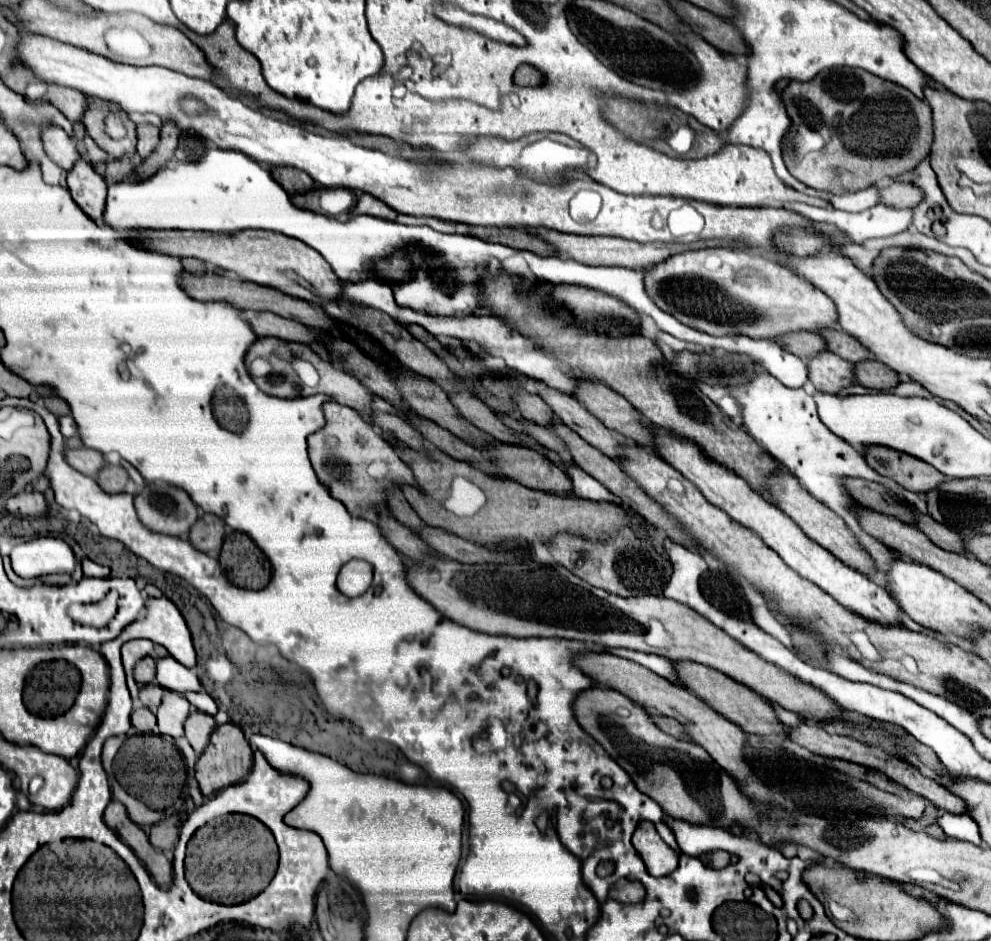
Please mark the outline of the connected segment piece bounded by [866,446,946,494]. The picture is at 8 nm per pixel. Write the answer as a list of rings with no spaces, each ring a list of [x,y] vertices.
[[[868,446],[866,448],[866,462],[882,476],[892,478],[898,482],[902,488],[912,490],[912,492],[930,492],[938,488],[942,482],[946,482],[946,476],[936,472],[934,466],[910,458],[908,454],[896,452],[892,448],[884,446]]]

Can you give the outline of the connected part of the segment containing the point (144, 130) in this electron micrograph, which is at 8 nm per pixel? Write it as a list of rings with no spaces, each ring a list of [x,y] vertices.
[[[138,124],[136,130],[138,130],[138,146],[136,146],[136,150],[138,150],[138,156],[142,160],[146,160],[154,152],[154,148],[158,146],[160,128],[156,128],[152,124]]]

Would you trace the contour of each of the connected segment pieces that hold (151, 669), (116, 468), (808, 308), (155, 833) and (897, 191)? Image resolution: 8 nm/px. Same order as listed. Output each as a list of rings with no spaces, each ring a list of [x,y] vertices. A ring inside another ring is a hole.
[[[152,656],[142,658],[136,668],[134,668],[134,680],[142,686],[142,684],[152,684],[154,682],[154,674],[156,674],[156,662]]]
[[[104,464],[104,468],[96,476],[96,482],[104,492],[116,494],[124,490],[128,482],[128,472],[120,464]]]
[[[690,250],[674,254],[668,258],[668,262],[662,262],[652,270],[654,274],[646,274],[646,290],[654,298],[656,306],[668,314],[674,314],[674,318],[678,318],[682,324],[710,336],[742,334],[750,338],[774,340],[778,336],[802,330],[828,330],[836,324],[836,306],[822,290],[806,282],[802,276],[794,274],[794,270],[788,266],[750,250]],[[744,266],[754,266],[760,272],[766,272],[766,280],[756,278],[750,284],[736,282],[734,272]]]
[[[170,816],[170,818],[164,818],[160,824],[152,826],[150,828],[150,842],[154,844],[154,848],[162,850],[162,852],[172,852],[174,846],[176,846],[176,832],[180,830],[180,822]]]
[[[892,180],[886,188],[880,188],[880,198],[886,206],[892,206],[892,208],[914,208],[922,202],[924,194],[918,186],[910,182]]]

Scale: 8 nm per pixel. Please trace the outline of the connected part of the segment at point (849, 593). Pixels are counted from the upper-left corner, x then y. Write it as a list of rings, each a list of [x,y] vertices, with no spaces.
[[[668,432],[656,434],[656,446],[660,456],[672,464],[676,470],[680,470],[690,482],[694,482],[700,492],[706,496],[708,502],[722,508],[730,518],[740,522],[742,526],[754,530],[768,548],[772,548],[794,572],[798,572],[802,578],[814,582],[824,592],[828,592],[836,602],[840,602],[846,610],[850,610],[856,616],[862,616],[864,620],[882,624],[882,626],[900,626],[900,612],[902,608],[896,604],[896,600],[890,596],[890,592],[876,582],[868,580],[864,574],[844,566],[840,560],[832,558],[822,546],[816,546],[810,538],[804,538],[804,532],[772,502],[764,500],[760,494],[752,492],[752,488],[738,476],[734,476],[728,468],[718,466],[716,462],[704,458],[696,444],[684,442],[680,438],[672,438]]]

